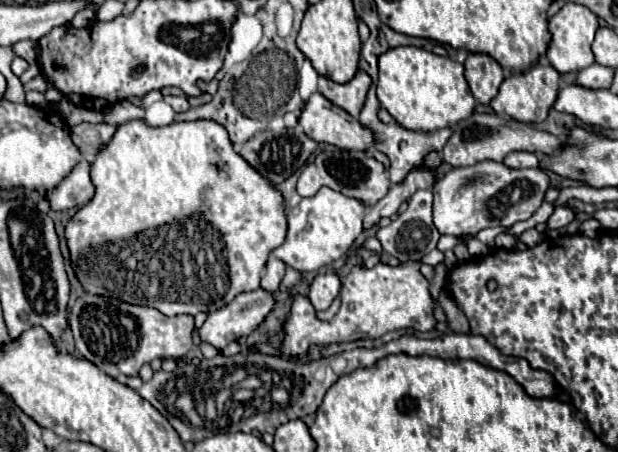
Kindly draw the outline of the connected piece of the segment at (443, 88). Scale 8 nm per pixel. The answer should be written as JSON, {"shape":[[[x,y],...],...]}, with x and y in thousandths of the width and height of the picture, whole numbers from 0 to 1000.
{"shape":[[[646,102],[613,124],[610,217],[652,283],[668,292],[704,292],[730,283],[765,252],[769,217],[759,204],[749,146],[730,128],[704,124],[684,106]]]}

